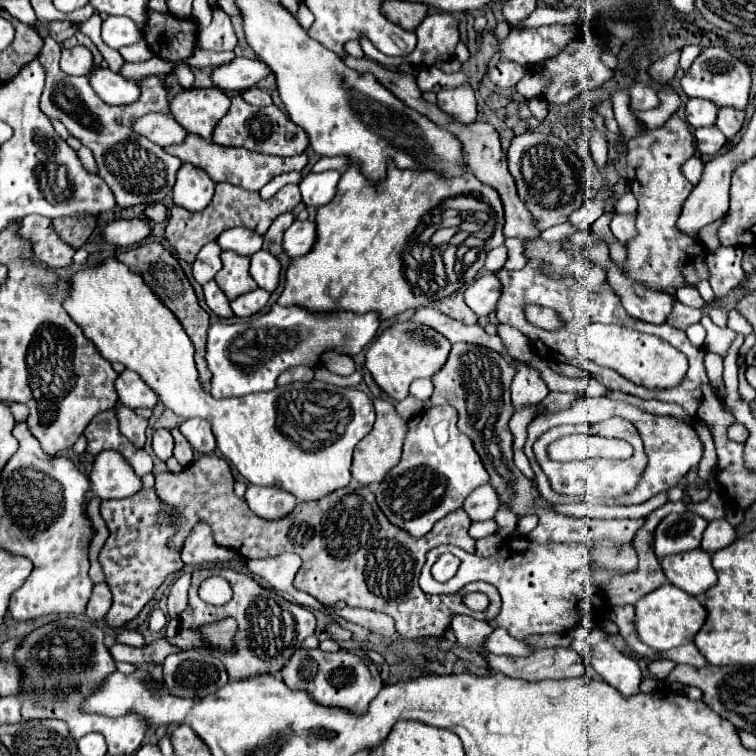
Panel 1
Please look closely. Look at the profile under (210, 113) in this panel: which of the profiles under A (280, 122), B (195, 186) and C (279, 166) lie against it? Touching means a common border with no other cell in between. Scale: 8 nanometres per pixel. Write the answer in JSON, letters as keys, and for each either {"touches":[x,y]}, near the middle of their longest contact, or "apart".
{"A":{"touches":[221,118]},"B":"apart","C":{"touches":[199,135]}}

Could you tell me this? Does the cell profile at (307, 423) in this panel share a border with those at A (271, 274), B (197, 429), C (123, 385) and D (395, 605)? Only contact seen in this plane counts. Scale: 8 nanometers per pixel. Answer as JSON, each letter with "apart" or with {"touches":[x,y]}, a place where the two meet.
{"A":"apart","B":{"touches":[209,425]},"C":{"touches":[144,382]},"D":{"touches":[324,495]}}

